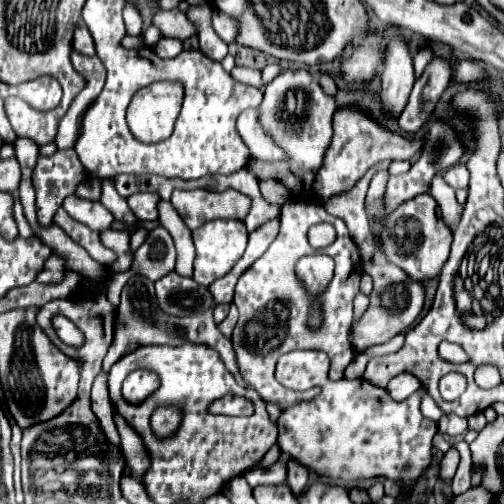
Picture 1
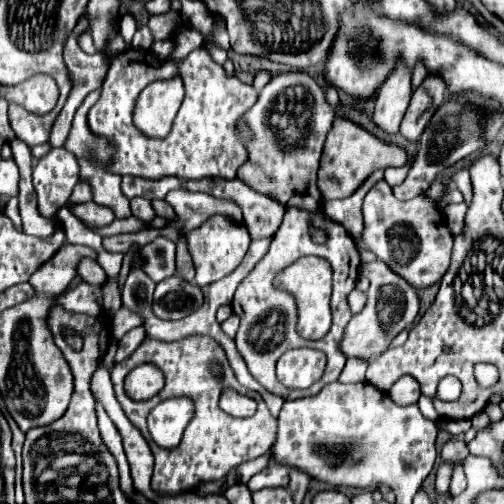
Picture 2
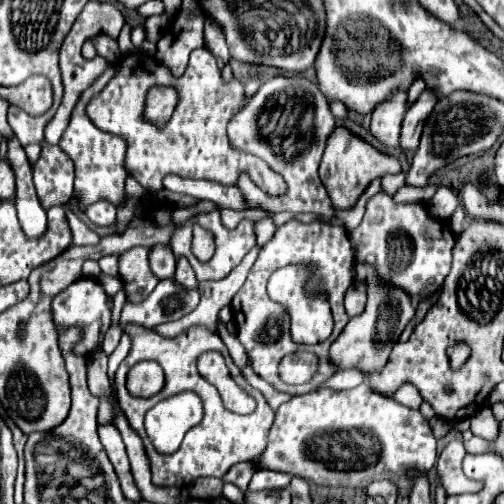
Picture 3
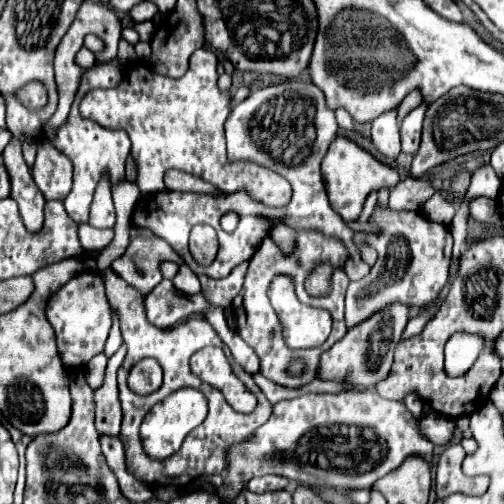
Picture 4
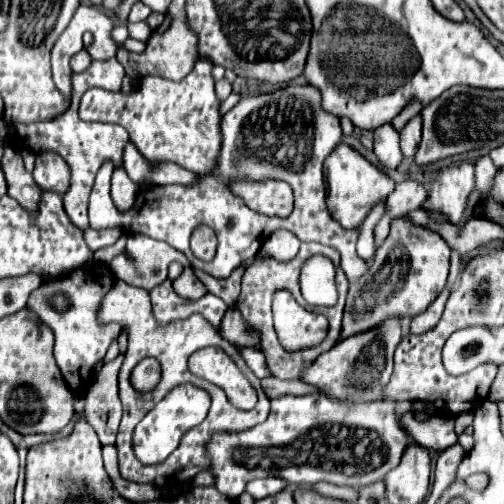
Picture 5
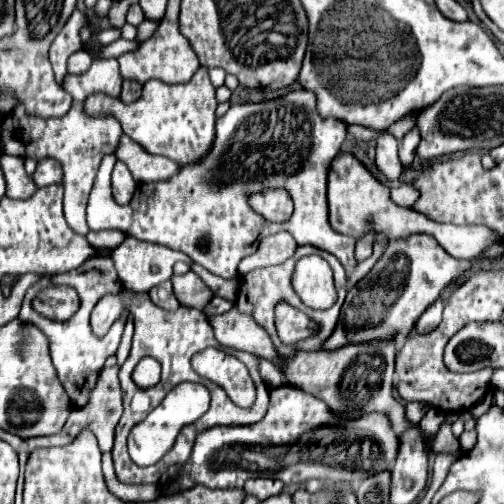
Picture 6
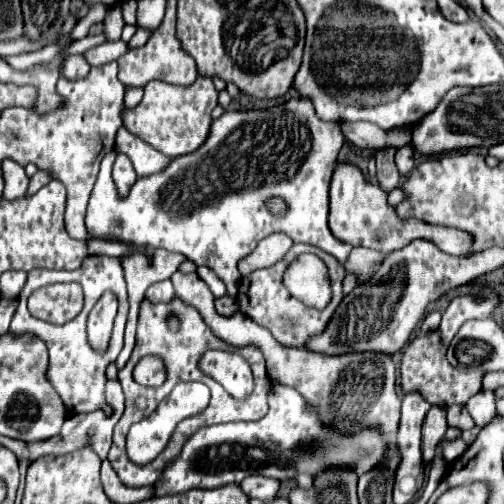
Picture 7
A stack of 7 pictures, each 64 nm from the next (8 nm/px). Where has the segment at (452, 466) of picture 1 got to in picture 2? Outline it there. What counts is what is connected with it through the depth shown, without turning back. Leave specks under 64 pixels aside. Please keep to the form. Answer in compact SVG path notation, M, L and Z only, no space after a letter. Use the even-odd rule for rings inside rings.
M440 464L438 466L438 472L436 472L436 494L440 494L440 496L448 494L450 474L452 474L452 466L450 464Z

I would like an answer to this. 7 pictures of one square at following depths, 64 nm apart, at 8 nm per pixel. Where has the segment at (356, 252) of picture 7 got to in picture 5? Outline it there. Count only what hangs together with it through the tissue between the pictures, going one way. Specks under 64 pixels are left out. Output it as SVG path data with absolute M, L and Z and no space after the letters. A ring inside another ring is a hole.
M382 206L374 208L374 212L366 218L358 236L358 254L374 254L374 226L382 218Z

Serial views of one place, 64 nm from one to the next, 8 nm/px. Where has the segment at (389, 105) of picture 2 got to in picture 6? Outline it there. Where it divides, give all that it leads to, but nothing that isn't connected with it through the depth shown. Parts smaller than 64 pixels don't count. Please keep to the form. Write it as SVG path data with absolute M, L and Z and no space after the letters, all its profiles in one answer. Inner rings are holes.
M382 134L376 140L376 166L386 176L388 182L398 182L402 174L402 164L398 160L398 142L390 134Z

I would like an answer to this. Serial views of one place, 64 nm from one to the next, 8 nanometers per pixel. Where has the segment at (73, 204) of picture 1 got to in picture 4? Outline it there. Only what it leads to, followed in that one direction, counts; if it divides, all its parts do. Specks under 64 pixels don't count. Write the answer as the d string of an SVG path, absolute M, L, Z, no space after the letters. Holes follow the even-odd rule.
M105 173L98 183L94 200L90 204L90 226L96 228L114 228L116 212L110 196L110 180Z

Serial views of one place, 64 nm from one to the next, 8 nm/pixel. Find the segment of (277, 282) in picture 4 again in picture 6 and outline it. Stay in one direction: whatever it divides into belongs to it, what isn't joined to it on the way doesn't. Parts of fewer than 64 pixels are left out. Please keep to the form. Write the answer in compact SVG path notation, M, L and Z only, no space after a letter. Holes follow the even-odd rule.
M280 304L276 308L276 328L278 336L284 344L292 344L298 340L304 340L316 332L316 324L310 322L300 310L290 308L286 304Z

